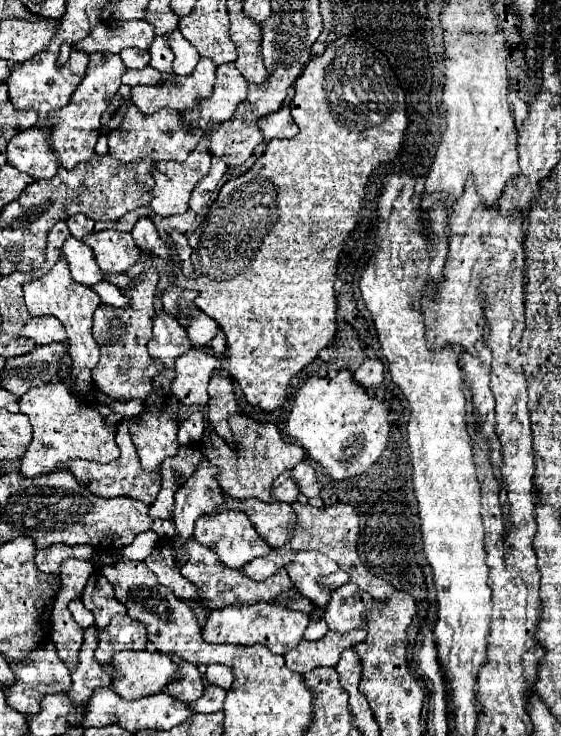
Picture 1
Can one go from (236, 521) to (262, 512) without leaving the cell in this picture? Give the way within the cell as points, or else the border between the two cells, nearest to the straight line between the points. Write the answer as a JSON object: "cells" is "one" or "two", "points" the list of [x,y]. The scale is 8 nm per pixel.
{"cells":"two","points":[[213,513],[217,514],[232,510],[242,511],[253,524],[254,530],[259,534],[259,537],[264,539],[273,549]]}

